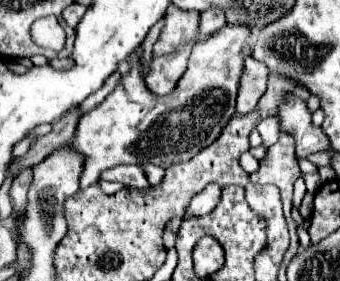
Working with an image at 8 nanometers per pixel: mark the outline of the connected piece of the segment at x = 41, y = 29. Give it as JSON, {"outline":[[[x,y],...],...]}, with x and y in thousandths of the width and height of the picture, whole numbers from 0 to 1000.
{"outline":[[[132,57],[91,93],[91,135],[109,164],[179,185],[191,164],[191,114],[162,57]]]}

